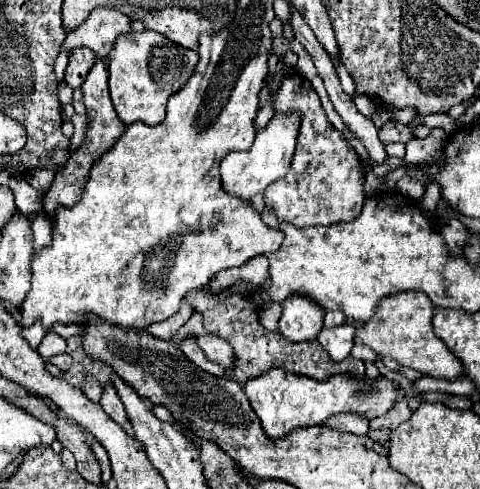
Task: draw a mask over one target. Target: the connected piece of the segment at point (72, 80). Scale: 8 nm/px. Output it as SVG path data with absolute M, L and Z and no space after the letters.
M77 47L75 51L71 51L71 59L69 59L69 65L65 71L65 81L73 89L81 87L87 73L95 65L95 61L97 61L97 55L93 55L93 51L89 51L87 47Z

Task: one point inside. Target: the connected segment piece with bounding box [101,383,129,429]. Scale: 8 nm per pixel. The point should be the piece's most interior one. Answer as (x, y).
(112, 405)

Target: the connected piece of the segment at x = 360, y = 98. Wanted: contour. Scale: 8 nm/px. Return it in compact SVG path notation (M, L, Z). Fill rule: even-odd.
M357 95L353 99L353 101L358 111L369 119L372 118L372 115L378 107L378 105L374 103L374 101L372 101L369 97L365 95Z

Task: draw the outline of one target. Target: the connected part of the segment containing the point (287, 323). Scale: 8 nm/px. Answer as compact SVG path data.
M291 295L283 303L279 331L291 341L315 339L323 329L325 311L305 295Z

